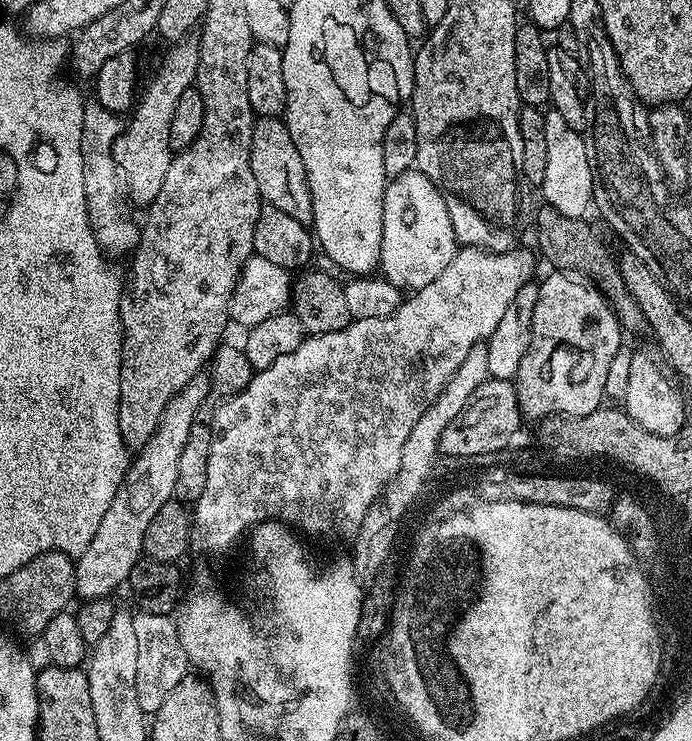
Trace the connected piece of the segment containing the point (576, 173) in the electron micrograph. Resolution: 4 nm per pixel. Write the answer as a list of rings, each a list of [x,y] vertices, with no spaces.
[[[554,110],[544,112],[546,126],[546,174],[538,186],[544,191],[543,203],[547,207],[558,210],[558,214],[566,214],[566,218],[584,218],[593,207],[592,203],[592,171],[586,158],[586,146],[581,133],[566,126],[566,118]]]

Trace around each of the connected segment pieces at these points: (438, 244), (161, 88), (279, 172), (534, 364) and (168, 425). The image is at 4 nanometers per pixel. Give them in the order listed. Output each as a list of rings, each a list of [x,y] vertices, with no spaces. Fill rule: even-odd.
[[[418,170],[391,177],[384,189],[382,206],[382,246],[378,268],[383,279],[402,290],[430,286],[430,282],[450,266],[457,251],[450,210],[446,210],[446,202],[434,182]]]
[[[188,38],[183,42],[173,43],[169,48],[172,49],[165,54],[164,61],[157,66],[148,89],[145,92],[143,89],[131,113],[132,121],[129,124],[127,121],[123,125],[112,146],[112,157],[122,173],[127,199],[141,206],[152,204],[154,198],[158,198],[158,190],[162,190],[166,170],[170,170],[170,162],[174,155],[170,146],[170,122],[174,122],[174,110],[178,110],[178,98],[182,98],[187,88],[195,85],[198,74],[200,46],[195,39]]]
[[[260,118],[253,123],[250,170],[254,174],[254,182],[258,182],[260,199],[264,204],[278,206],[278,210],[290,214],[290,218],[311,225],[312,191],[306,178],[306,166],[302,166],[298,146],[294,146],[294,138],[290,138],[290,130],[283,119]]]
[[[559,270],[551,273],[545,280],[539,281],[540,289],[538,290],[538,302],[534,302],[534,322],[532,323],[532,341],[522,358],[522,364],[518,366],[518,374],[514,381],[516,389],[515,401],[524,405],[524,412],[532,412],[532,416],[541,416],[541,414],[590,414],[595,408],[601,407],[605,403],[606,397],[604,387],[606,386],[606,374],[609,373],[610,362],[618,354],[622,347],[622,329],[620,320],[616,316],[615,310],[608,303],[607,298],[600,293],[600,289],[575,275],[561,272]]]
[[[201,374],[182,386],[180,393],[166,402],[166,410],[162,410],[162,418],[154,434],[150,434],[146,446],[140,448],[131,459],[128,473],[114,494],[114,502],[110,502],[110,510],[106,510],[94,538],[90,538],[90,546],[86,546],[81,556],[75,557],[76,596],[81,601],[111,597],[115,588],[123,589],[127,585],[130,570],[134,570],[134,566],[144,556],[144,539],[150,521],[174,497],[178,458],[182,458],[186,442],[193,439],[192,427],[196,424],[196,415],[204,399],[207,401],[209,396],[209,377]]]

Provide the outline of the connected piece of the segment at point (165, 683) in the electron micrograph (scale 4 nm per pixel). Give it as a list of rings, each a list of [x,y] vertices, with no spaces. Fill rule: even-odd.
[[[137,611],[134,615],[134,631],[138,637],[138,706],[142,706],[146,714],[154,714],[160,709],[162,702],[166,702],[170,690],[174,690],[174,686],[178,686],[178,682],[189,675],[188,655],[186,650],[182,650],[176,620],[172,616]]]

